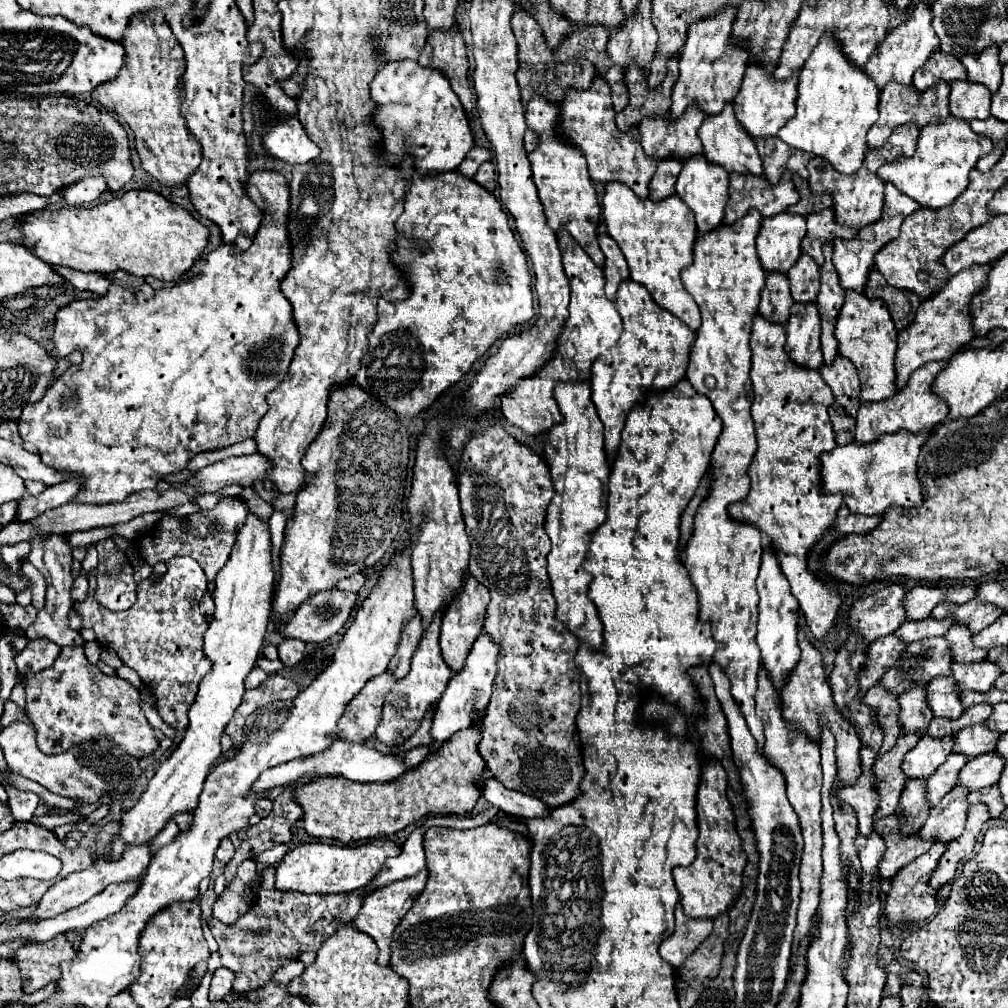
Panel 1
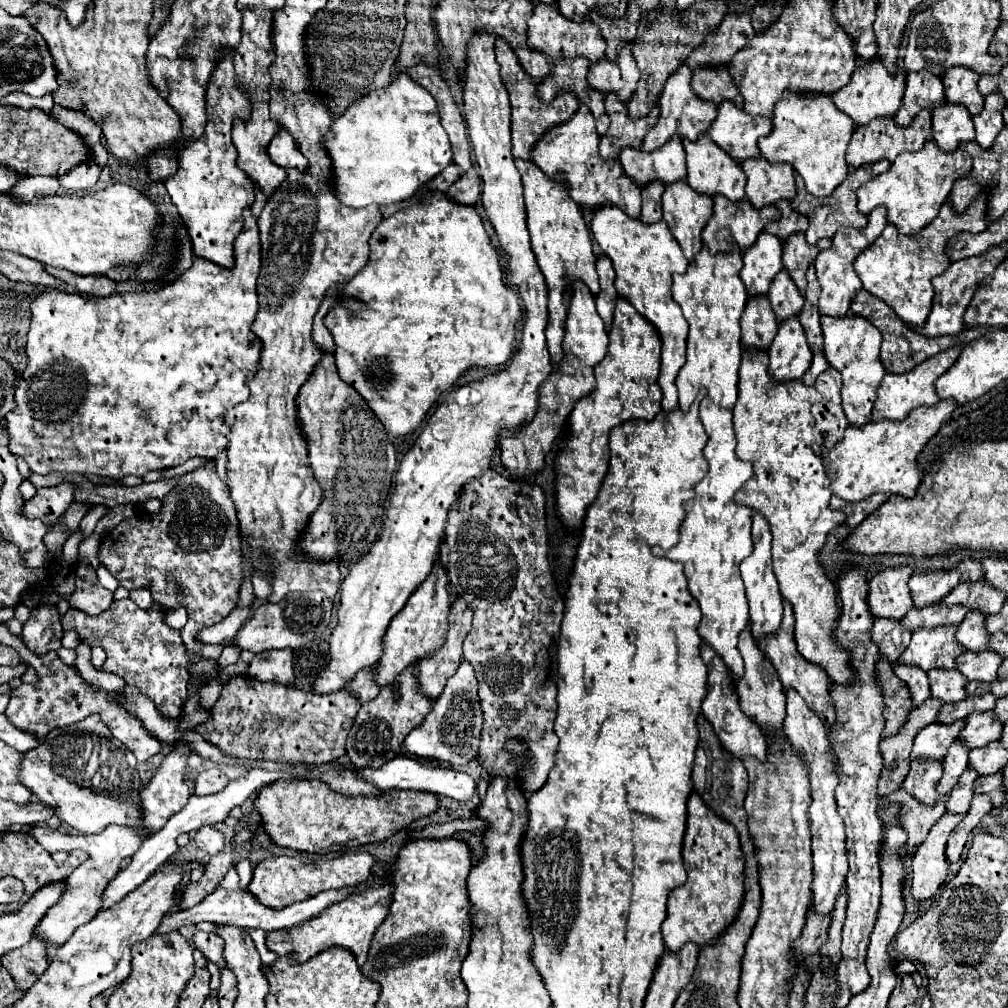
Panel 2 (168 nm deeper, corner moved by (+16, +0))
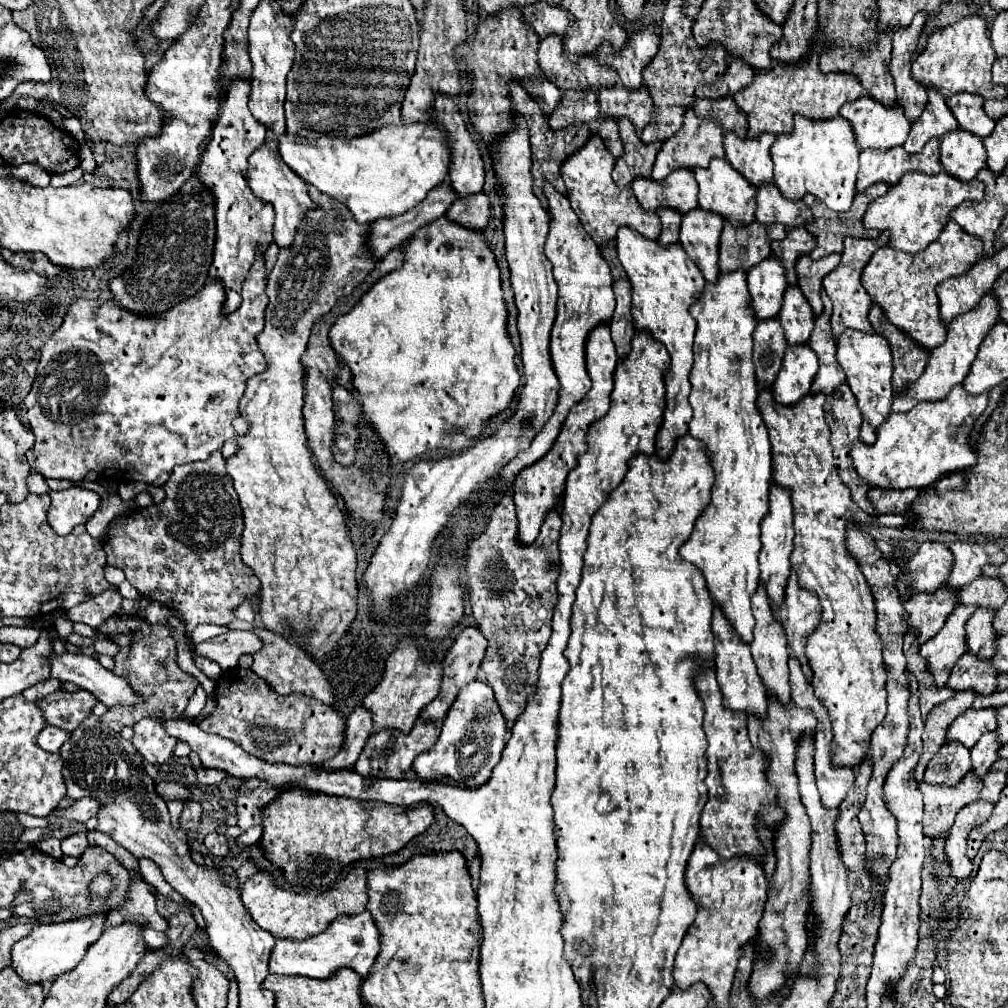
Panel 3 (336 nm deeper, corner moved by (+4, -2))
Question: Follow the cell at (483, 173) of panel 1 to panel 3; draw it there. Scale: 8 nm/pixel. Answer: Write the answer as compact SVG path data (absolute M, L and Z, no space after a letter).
M484 191L470 195L470 197L458 197L452 207L446 213L448 219L468 227L482 231L490 219L490 201Z

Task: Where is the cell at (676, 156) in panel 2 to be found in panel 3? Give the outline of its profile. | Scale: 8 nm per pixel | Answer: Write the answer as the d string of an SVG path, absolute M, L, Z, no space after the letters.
M688 169L672 171L668 179L656 183L654 179L634 179L632 189L644 209L656 211L658 207L672 207L686 213L698 207L698 183Z

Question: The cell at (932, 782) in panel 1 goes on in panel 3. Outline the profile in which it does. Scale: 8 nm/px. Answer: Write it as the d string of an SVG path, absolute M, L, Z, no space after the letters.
M986 733L978 739L978 743L970 749L972 753L972 771L980 777L988 773L988 767L996 761L996 751L1000 749L1000 743L994 733Z

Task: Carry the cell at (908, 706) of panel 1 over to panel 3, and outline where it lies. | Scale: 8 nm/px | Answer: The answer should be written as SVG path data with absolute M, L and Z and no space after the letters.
M958 605L952 615L948 615L944 627L920 647L920 657L926 661L928 673L932 673L936 687L944 687L952 665L966 651L964 623L976 611L972 605Z

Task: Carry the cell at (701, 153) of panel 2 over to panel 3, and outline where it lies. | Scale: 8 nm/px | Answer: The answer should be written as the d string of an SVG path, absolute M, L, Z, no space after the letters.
M712 159L712 163L706 169L696 167L694 175L696 175L696 181L700 185L700 193L698 193L700 207L722 215L724 219L728 219L728 221L732 221L736 225L744 225L744 223L754 221L756 189L726 159Z

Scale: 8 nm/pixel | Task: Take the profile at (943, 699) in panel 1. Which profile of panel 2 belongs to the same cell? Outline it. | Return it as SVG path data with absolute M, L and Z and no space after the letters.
M930 669L928 671L932 697L940 697L944 703L956 703L968 697L966 693L966 675L956 669Z

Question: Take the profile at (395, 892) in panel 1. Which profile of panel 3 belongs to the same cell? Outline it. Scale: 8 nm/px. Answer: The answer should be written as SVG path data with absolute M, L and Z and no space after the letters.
M362 911L360 915L338 915L320 935L312 935L308 939L276 939L270 957L270 973L326 979L340 967L350 967L366 977L378 951L380 931L376 931L376 923L372 923L372 915L368 915L368 911Z

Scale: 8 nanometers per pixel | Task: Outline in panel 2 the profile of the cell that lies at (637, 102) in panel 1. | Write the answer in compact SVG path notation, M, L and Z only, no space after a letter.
M606 97L606 115L610 117L610 131L600 139L600 155L602 159L618 159L624 147L638 149L644 141L644 135L658 121L658 107L652 109L648 117L630 119L628 109L616 97Z

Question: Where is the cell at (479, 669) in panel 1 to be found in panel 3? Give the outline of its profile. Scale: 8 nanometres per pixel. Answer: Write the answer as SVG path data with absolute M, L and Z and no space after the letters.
M474 679L472 683L464 685L452 703L450 711L442 721L442 733L432 745L432 749L420 753L414 761L414 771L422 781L430 779L454 779L464 781L466 785L484 785L492 777L494 765L500 761L500 753L506 745L508 729L500 707L494 699L492 687L486 681Z

